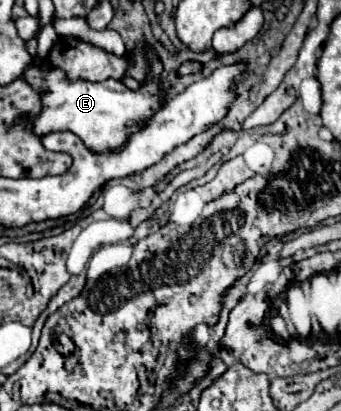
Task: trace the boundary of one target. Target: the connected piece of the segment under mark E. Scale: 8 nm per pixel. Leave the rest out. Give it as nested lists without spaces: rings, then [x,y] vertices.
[[[148,53],[150,57],[150,71],[152,79],[140,87],[138,91],[130,91],[122,81],[102,81],[102,83],[88,83],[88,81],[68,81],[64,71],[60,69],[44,69],[40,65],[26,67],[20,75],[22,81],[26,81],[42,101],[42,111],[38,115],[30,115],[28,121],[32,125],[32,133],[38,137],[44,137],[54,131],[72,131],[76,133],[84,145],[92,151],[118,151],[124,143],[128,133],[136,131],[142,121],[146,121],[152,111],[160,109],[160,73],[162,63],[156,59],[154,53]]]

